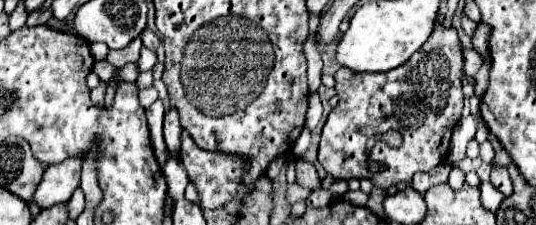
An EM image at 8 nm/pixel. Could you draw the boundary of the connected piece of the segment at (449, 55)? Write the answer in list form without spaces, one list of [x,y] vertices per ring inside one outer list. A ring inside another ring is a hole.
[[[438,22],[432,32],[432,38],[428,38],[428,42],[424,42],[424,46],[416,54],[412,54],[412,60],[400,66],[400,70],[392,70],[392,74],[352,74],[352,70],[340,68],[334,80],[336,80],[336,92],[340,96],[340,102],[328,114],[318,146],[318,162],[330,176],[346,178],[346,180],[368,178],[378,188],[390,188],[400,182],[412,182],[412,176],[416,172],[428,172],[446,160],[450,150],[452,128],[458,124],[462,116],[462,100],[464,100],[462,48],[454,28],[442,28],[442,24]],[[388,130],[396,130],[402,134],[402,144],[398,148],[392,148],[382,140],[382,134],[386,134]],[[368,144],[370,144],[370,158],[386,164],[384,172],[378,174],[368,172],[366,168]]]

